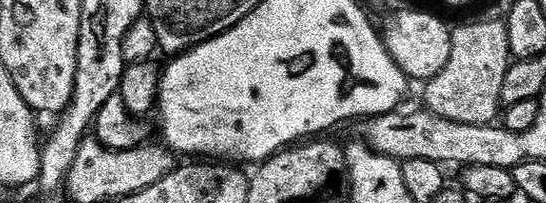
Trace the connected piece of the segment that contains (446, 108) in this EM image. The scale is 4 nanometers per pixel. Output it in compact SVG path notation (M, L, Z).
M505 20L470 21L467 25L454 25L452 29L452 55L448 67L431 81L425 82L425 108L452 123L468 123L490 127L503 112L502 92L504 75L508 75L512 58Z

